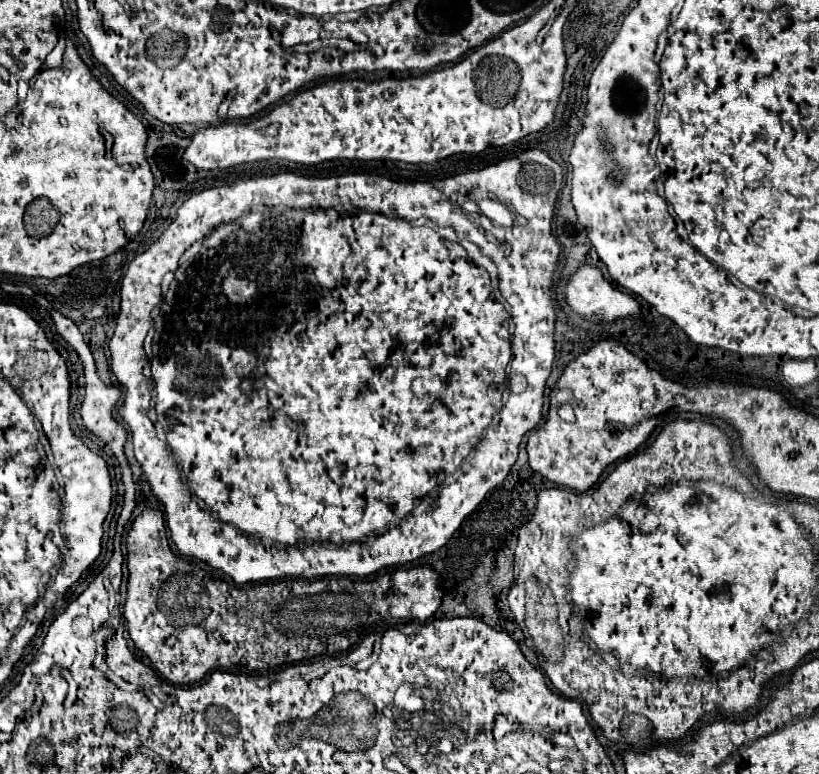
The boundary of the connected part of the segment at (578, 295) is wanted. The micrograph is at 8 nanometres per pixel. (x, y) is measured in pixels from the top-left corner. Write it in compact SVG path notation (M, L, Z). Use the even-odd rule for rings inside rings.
M590 264L580 266L574 272L574 276L568 280L568 284L566 284L566 302L574 312L578 312L586 318L592 318L596 322L614 322L618 318L636 316L640 312L640 306L632 296L628 296L626 292L620 292L610 282L606 282L602 278L602 272L596 266L590 266Z

